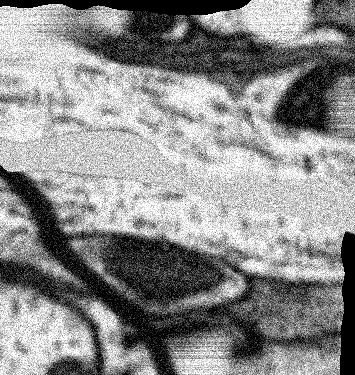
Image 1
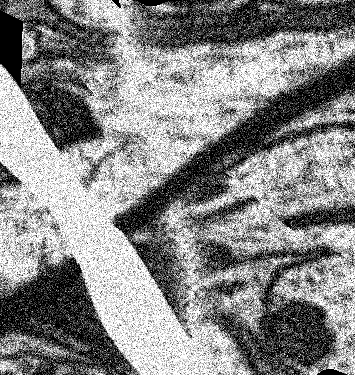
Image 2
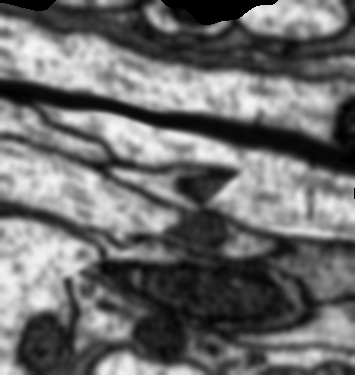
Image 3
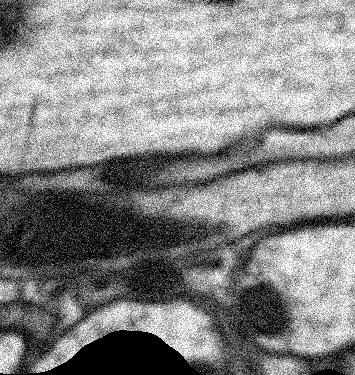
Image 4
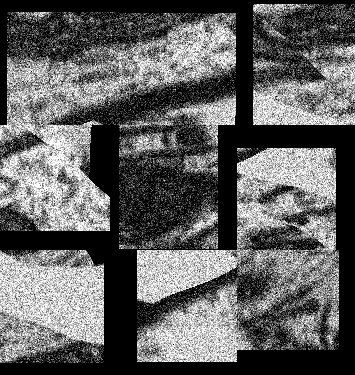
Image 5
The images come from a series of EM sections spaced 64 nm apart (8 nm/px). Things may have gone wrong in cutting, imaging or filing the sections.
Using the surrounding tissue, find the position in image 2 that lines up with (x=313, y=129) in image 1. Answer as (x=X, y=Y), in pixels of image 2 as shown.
(x=80, y=146)

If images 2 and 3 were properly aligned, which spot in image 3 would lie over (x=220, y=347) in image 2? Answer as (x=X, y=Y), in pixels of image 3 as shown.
(x=103, y=366)

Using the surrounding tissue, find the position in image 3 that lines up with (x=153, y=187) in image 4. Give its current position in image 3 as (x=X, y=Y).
(x=177, y=240)

